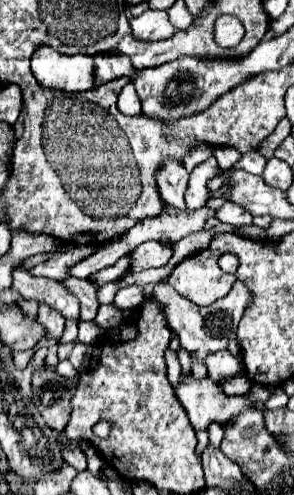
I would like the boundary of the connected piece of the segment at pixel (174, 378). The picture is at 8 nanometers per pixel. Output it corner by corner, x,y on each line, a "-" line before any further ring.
172,350
166,352
166,364
168,364
168,378
170,378
170,384
172,386
180,386
180,374
182,374
182,368
178,364
178,358

